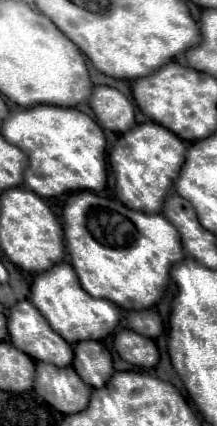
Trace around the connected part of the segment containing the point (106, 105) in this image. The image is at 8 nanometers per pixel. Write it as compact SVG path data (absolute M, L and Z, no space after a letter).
M96 86L92 90L90 106L94 114L98 116L96 122L102 128L108 128L112 132L122 134L136 124L134 122L134 104L116 88Z

